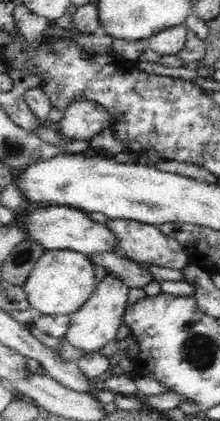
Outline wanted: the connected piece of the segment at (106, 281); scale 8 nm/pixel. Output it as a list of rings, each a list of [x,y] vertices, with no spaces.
[[[107,274],[98,281],[98,286],[90,298],[72,314],[69,314],[70,326],[64,339],[82,351],[99,351],[106,343],[116,339],[116,332],[123,324],[126,302],[129,301],[130,287],[117,275]]]

